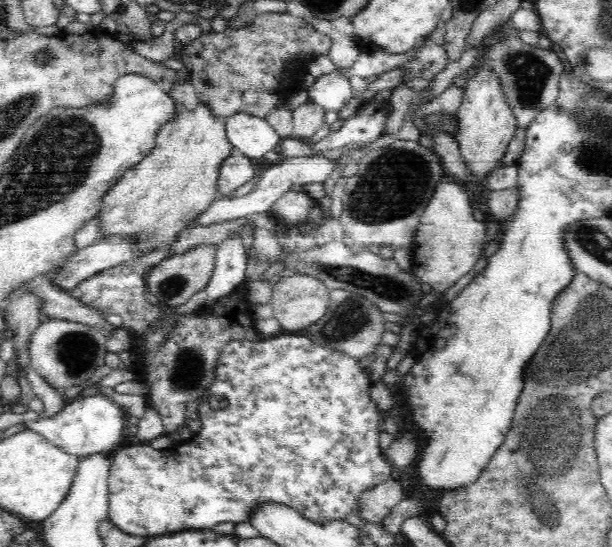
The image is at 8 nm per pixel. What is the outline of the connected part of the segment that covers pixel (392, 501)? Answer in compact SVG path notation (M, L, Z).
M391 478L385 486L371 487L364 490L358 498L358 514L363 522L379 522L403 500L403 488L399 481Z

